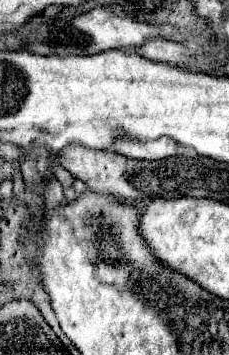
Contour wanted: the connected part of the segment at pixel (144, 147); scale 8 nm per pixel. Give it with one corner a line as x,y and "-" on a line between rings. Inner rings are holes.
115,137
115,151
123,153
131,159
143,161
157,161
177,153
177,143
169,137
161,137
157,141
135,141
129,137

